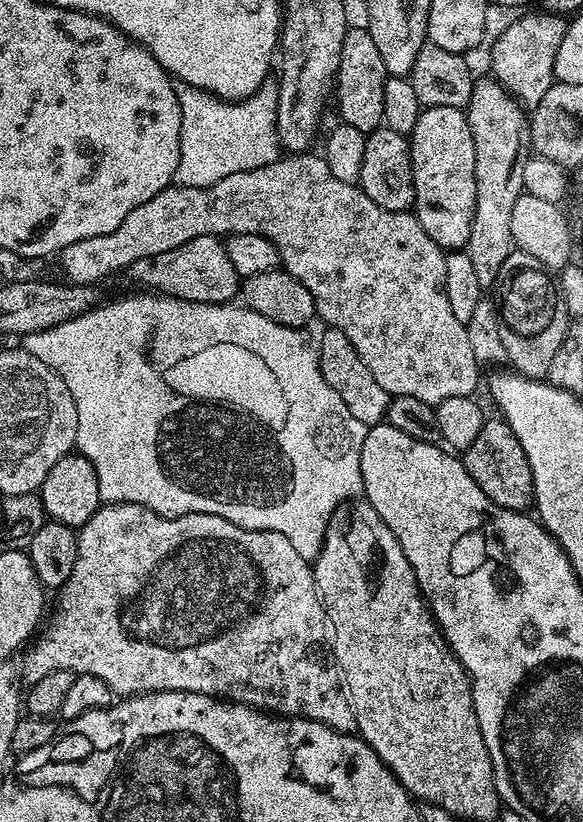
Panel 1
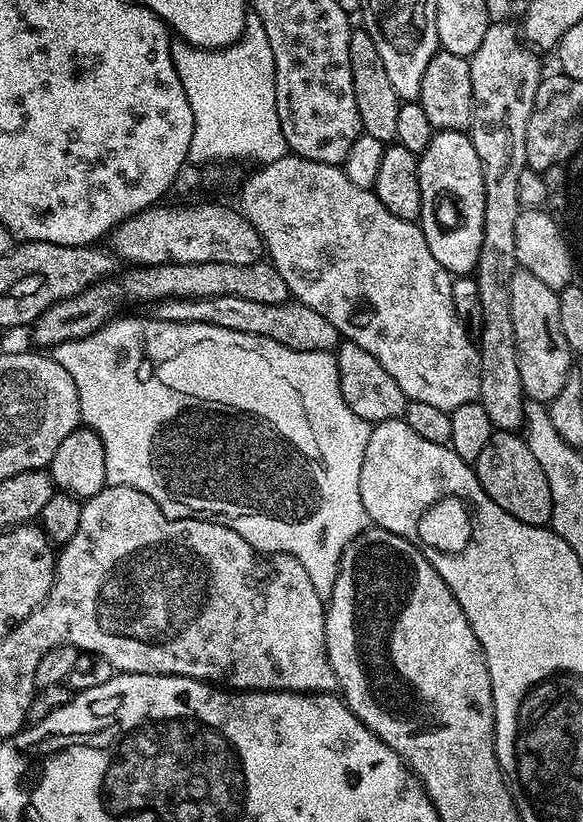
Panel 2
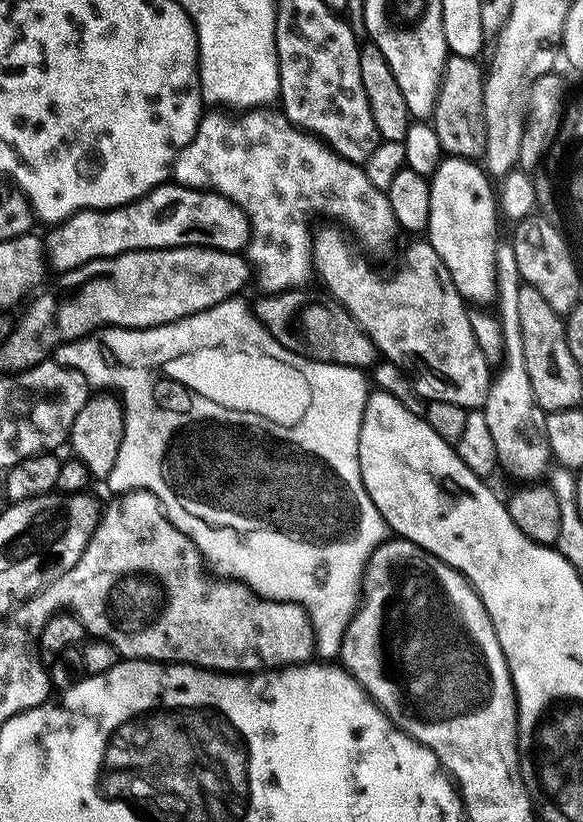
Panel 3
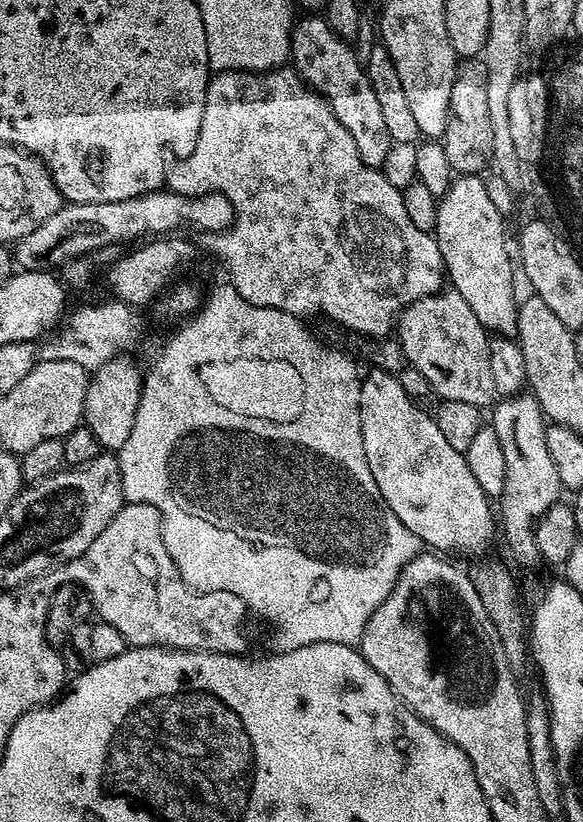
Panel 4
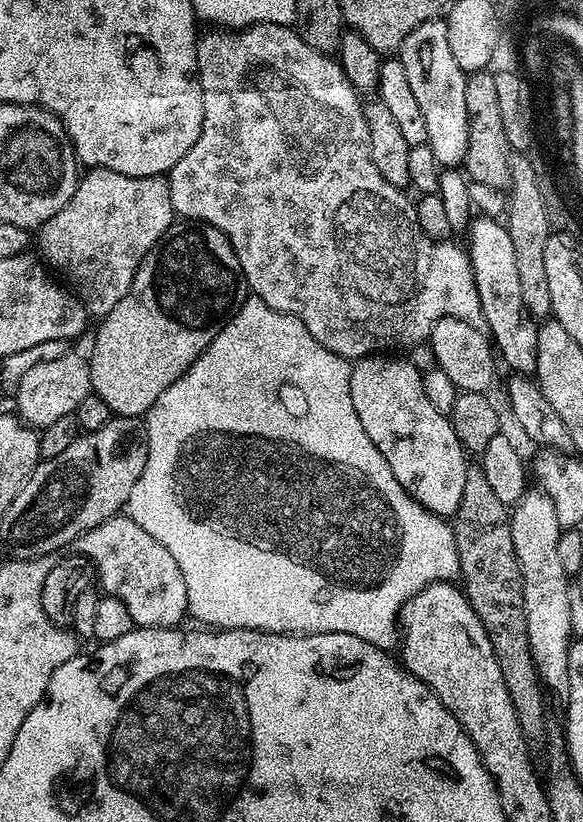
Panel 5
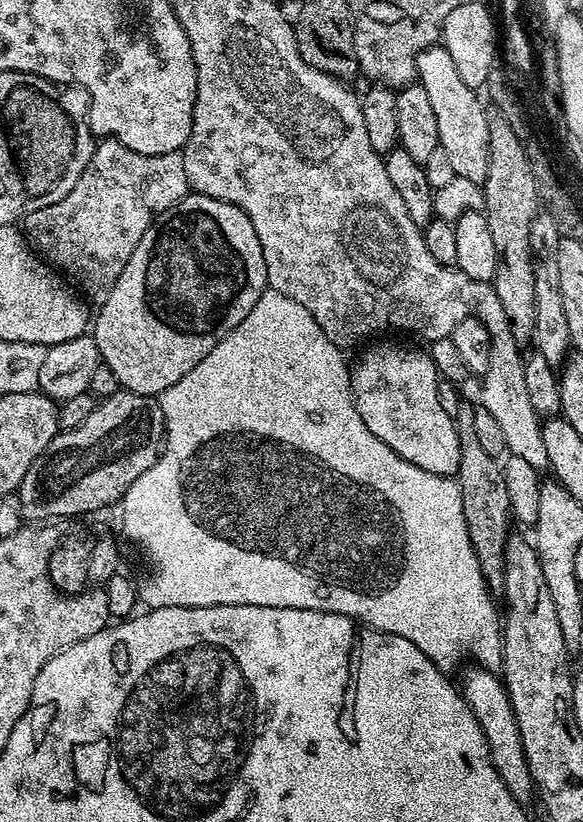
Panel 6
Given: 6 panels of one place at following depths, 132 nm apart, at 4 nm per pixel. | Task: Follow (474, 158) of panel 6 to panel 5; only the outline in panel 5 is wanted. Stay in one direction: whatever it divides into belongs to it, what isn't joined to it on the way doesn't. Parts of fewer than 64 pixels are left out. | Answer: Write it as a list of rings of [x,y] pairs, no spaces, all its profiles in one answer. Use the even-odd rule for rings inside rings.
[[[443,19],[422,22],[406,38],[400,47],[398,58],[406,69],[414,98],[422,110],[426,122],[426,138],[434,158],[444,168],[463,165],[468,141],[468,115],[466,114],[466,82],[468,76],[458,66],[448,41],[448,25]]]

